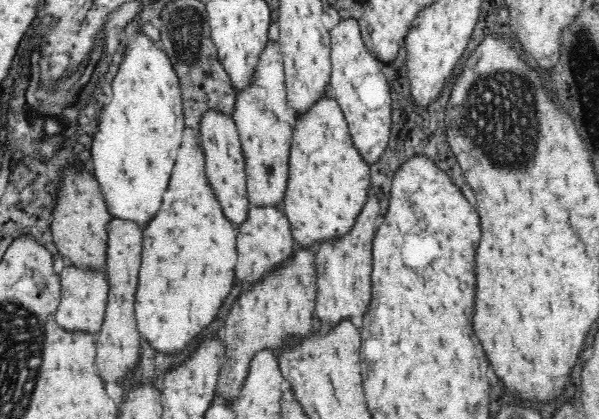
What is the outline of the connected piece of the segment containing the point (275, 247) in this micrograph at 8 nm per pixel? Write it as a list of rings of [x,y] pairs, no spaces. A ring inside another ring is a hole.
[[[278,204],[250,205],[246,218],[237,226],[236,278],[244,284],[257,281],[265,272],[276,268],[293,251],[293,240],[290,221],[278,208]]]

